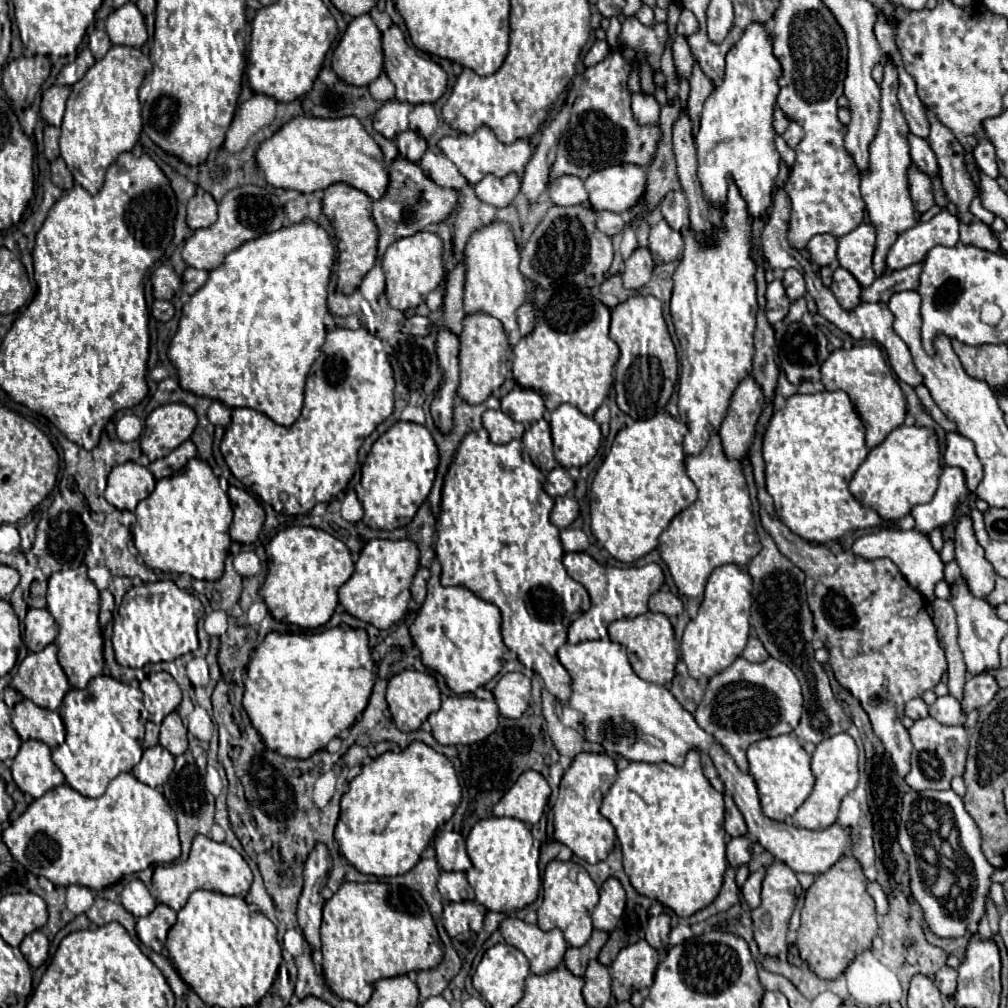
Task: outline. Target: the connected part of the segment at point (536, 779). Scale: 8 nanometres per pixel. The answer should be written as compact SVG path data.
M526 770L516 784L502 796L502 800L492 808L494 816L510 816L532 826L544 814L550 796L550 786L542 774Z

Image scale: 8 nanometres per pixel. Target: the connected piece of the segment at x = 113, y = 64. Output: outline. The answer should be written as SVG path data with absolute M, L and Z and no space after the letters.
M112 46L108 54L72 86L62 122L60 156L72 172L74 182L90 194L102 188L108 166L122 152L132 150L142 132L138 88L148 70L152 70L152 64L138 48Z

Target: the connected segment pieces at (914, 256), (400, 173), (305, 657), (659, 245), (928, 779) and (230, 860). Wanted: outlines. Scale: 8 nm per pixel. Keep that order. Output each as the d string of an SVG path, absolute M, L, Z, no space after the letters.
M942 210L932 220L902 232L886 256L886 266L890 270L902 270L906 266L918 264L924 260L924 254L938 244L958 244L958 218L948 210Z
M396 158L388 166L388 174L390 174L390 184L386 194L374 202L374 220L380 230L378 260L384 256L386 248L398 238L412 236L416 232L422 232L428 224L438 224L444 218L448 218L448 214L456 208L456 202L458 202L456 190L436 186L428 176L422 174L420 166L416 166L414 162L410 164L408 160Z
M328 628L328 630L322 630L322 632L304 632L302 634L280 634L280 632L270 632L264 642L254 650L252 654L252 660L248 664L248 678L244 682L246 690L244 690L244 698L242 698L242 706L246 710L246 714L250 716L250 722L252 726L258 730L262 742L266 744L268 750L274 750L278 752L280 756L284 758L300 758L300 760L306 760L310 758L314 752L326 748L326 744L340 736L342 730L348 730L356 720L358 716L364 712L364 708L368 706L368 700L370 700L370 694L372 694L372 686L374 686L374 660L370 656L370 648L368 648L368 634L366 630L354 630L354 628Z
M660 220L656 226L652 226L650 230L650 252L652 252L652 258L656 264L662 264L662 262L672 262L680 256L682 252L682 236L680 232L672 230L668 226L668 222Z
M926 716L916 720L908 728L908 734L914 750L912 750L912 770L906 776L906 784L916 792L950 788L950 780L964 772L966 750L968 750L968 734L964 726L946 726L940 724L936 718Z
M198 834L192 842L192 850L186 862L157 865L154 868L149 890L158 904L166 904L178 912L194 890L212 890L226 896L242 896L250 890L250 884L252 884L252 870L232 846L224 842L218 844Z

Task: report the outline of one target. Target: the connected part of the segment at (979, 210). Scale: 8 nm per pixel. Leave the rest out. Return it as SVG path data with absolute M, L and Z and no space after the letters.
M976 192L976 196L974 196L974 200L972 200L972 204L970 204L970 212L974 214L974 218L978 218L980 222L984 222L984 224L992 224L992 220L996 218L990 210L986 210L984 206L982 206L982 202L980 202L980 194Z

